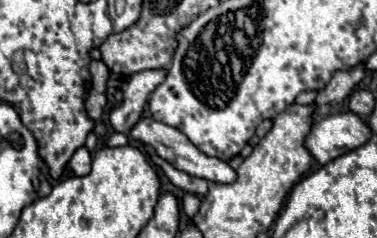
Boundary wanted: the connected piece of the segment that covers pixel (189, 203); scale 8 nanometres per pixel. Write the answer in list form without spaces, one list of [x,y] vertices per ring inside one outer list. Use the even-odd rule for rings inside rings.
[[[186,193],[184,199],[182,199],[182,207],[184,207],[184,213],[186,213],[188,217],[192,217],[192,215],[198,211],[198,207],[200,207],[200,199],[198,199],[196,195]]]

